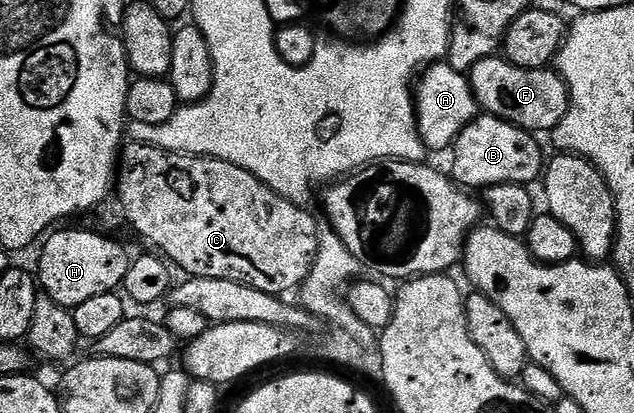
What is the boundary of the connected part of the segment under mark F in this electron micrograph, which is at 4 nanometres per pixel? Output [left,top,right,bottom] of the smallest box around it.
[468,56,570,130]

